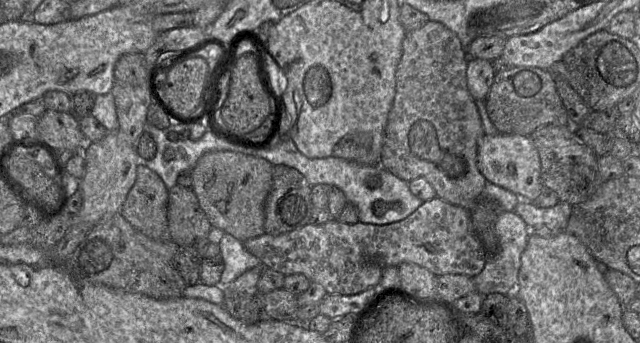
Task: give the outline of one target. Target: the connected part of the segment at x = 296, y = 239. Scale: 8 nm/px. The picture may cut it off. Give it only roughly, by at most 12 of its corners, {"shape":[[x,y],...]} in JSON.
{"shape":[[435,196],[385,225],[332,219],[243,242],[327,294],[415,263],[478,275],[468,208]]}

